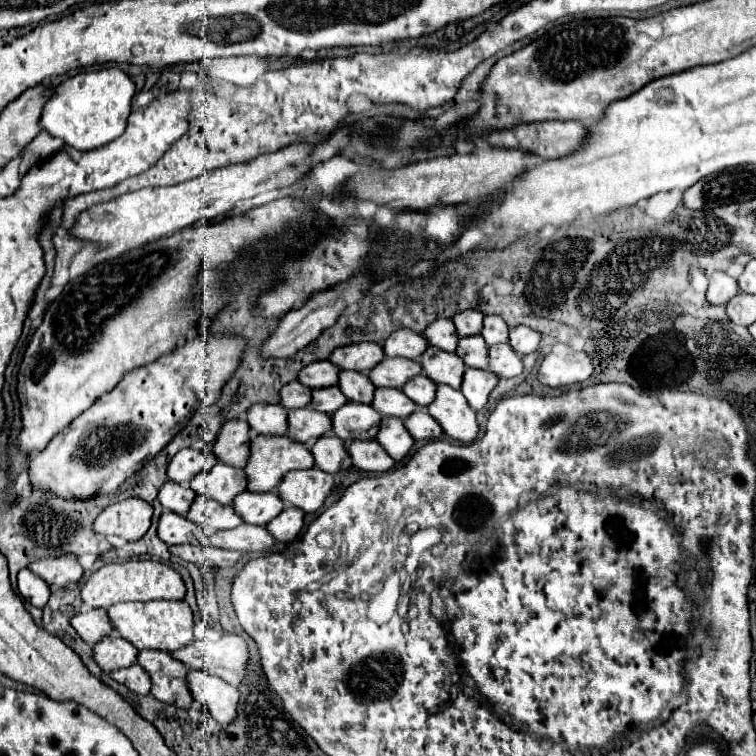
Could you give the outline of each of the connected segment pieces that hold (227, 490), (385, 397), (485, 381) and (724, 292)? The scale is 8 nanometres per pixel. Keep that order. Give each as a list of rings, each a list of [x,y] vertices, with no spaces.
[[[217,463],[215,467],[201,471],[191,481],[191,489],[199,495],[219,501],[221,505],[233,505],[233,499],[247,489],[247,475],[243,469]]]
[[[383,387],[375,391],[375,399],[371,405],[375,405],[375,409],[381,415],[403,417],[403,419],[419,409],[419,405],[415,405],[401,389],[383,389]]]
[[[467,369],[463,375],[463,385],[461,391],[467,397],[469,405],[479,411],[485,407],[489,393],[495,389],[499,377],[491,371],[481,371],[481,369]]]
[[[715,271],[709,279],[709,289],[707,289],[707,301],[713,305],[725,305],[731,297],[739,293],[739,283],[725,271]]]

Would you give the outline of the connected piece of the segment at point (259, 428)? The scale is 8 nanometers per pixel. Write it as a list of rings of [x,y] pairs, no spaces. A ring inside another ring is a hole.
[[[257,403],[247,411],[247,423],[261,435],[285,435],[287,409],[283,405]]]

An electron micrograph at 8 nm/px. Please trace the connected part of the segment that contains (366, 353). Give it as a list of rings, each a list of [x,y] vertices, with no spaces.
[[[355,343],[355,345],[345,345],[337,347],[331,353],[331,361],[339,365],[341,369],[353,369],[353,371],[371,371],[381,359],[385,357],[383,347],[377,343]]]

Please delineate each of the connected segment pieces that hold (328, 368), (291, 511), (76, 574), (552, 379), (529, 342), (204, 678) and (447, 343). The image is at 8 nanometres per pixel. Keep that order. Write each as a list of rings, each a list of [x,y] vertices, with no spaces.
[[[325,359],[325,361],[317,361],[303,367],[299,373],[299,381],[311,389],[331,387],[339,383],[339,373],[341,369],[335,369],[335,365],[331,365],[331,361]]]
[[[285,507],[271,523],[267,523],[267,529],[271,531],[271,535],[281,541],[281,543],[289,543],[293,541],[301,529],[303,529],[303,519],[305,519],[305,513],[303,509],[299,507]]]
[[[73,555],[37,559],[29,565],[29,569],[39,575],[51,589],[65,589],[69,583],[77,583],[83,575],[83,569]]]
[[[555,343],[539,367],[539,381],[551,387],[583,383],[593,373],[593,361],[585,351],[575,351],[567,343]]]
[[[519,325],[509,333],[509,343],[517,353],[529,355],[529,353],[535,353],[539,349],[541,333],[527,327],[527,325]]]
[[[191,671],[187,679],[193,697],[205,705],[213,719],[217,719],[221,725],[229,725],[231,721],[235,721],[239,703],[237,687],[227,685],[227,681],[207,671]]]
[[[435,319],[423,333],[427,341],[443,351],[455,351],[459,343],[459,335],[455,333],[455,323],[451,319]]]

